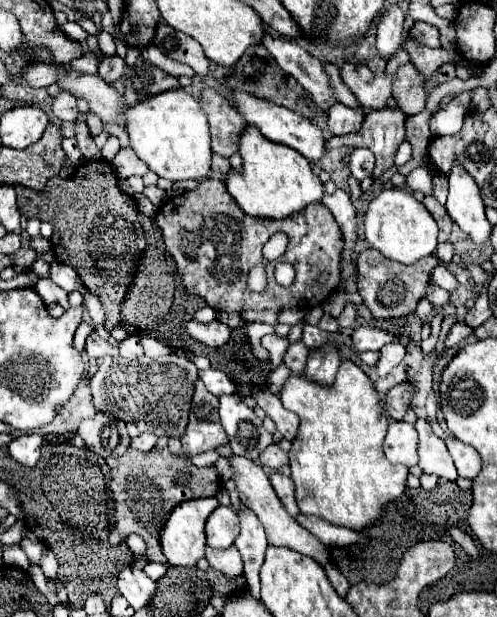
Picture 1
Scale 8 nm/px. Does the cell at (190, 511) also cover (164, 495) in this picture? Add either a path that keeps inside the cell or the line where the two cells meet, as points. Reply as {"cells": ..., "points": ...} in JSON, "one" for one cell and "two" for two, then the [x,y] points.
{"cells":"two","points":[[160,539],[160,531],[168,515],[174,510],[174,507],[178,506],[178,503],[183,503],[190,499],[216,496]]}

